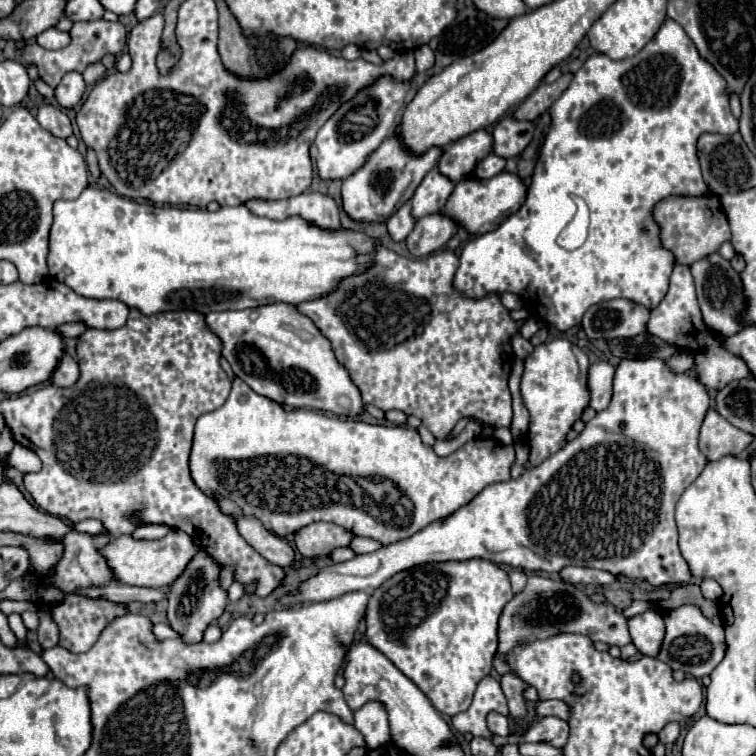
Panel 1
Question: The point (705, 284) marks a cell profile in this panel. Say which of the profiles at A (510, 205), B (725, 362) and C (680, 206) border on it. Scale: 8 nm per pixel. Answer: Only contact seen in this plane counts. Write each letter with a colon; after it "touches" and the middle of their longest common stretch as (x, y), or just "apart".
A: apart
B: touches (699, 305)
C: touches (704, 258)

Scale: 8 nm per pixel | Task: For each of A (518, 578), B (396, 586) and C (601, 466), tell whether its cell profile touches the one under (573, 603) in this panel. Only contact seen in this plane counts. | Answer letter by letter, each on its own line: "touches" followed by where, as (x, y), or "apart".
A: touches (525, 585)
B: touches (498, 623)
C: touches (539, 572)

